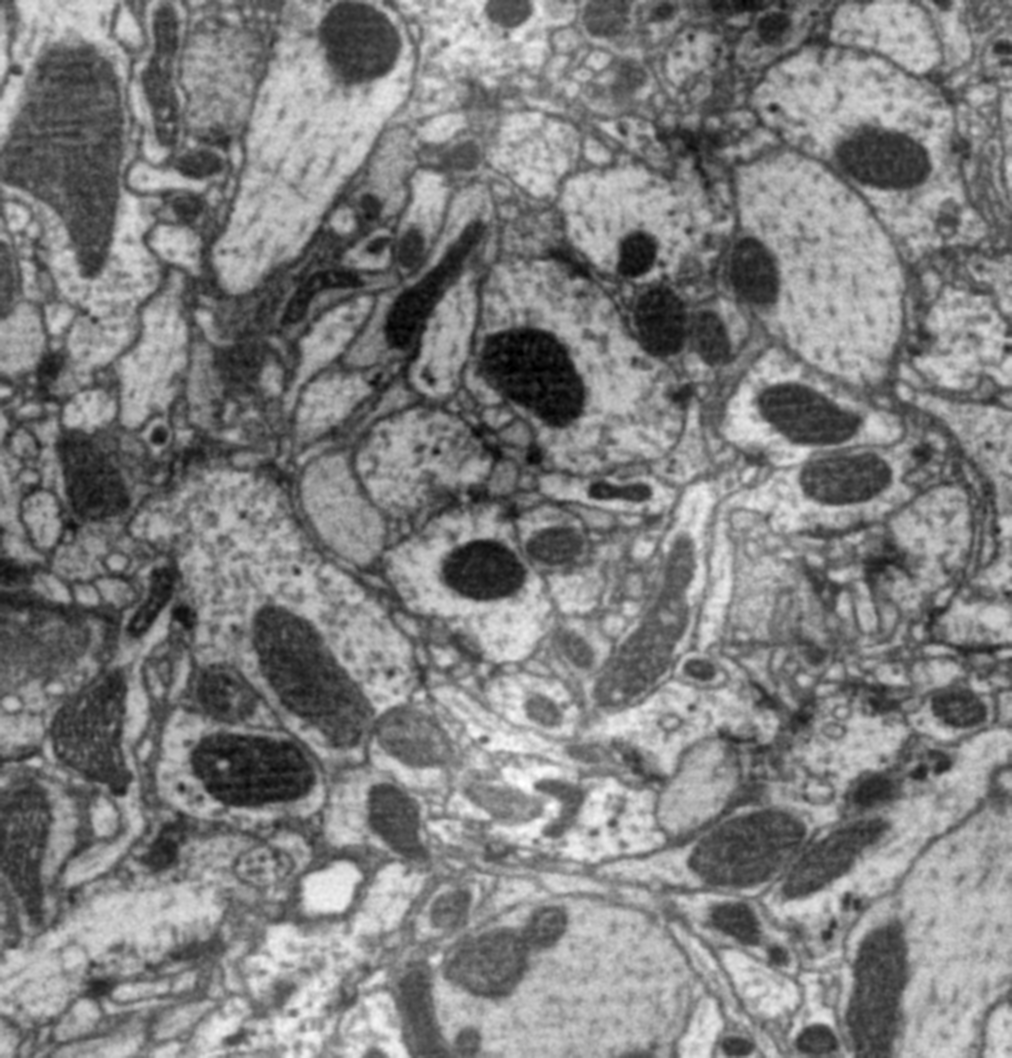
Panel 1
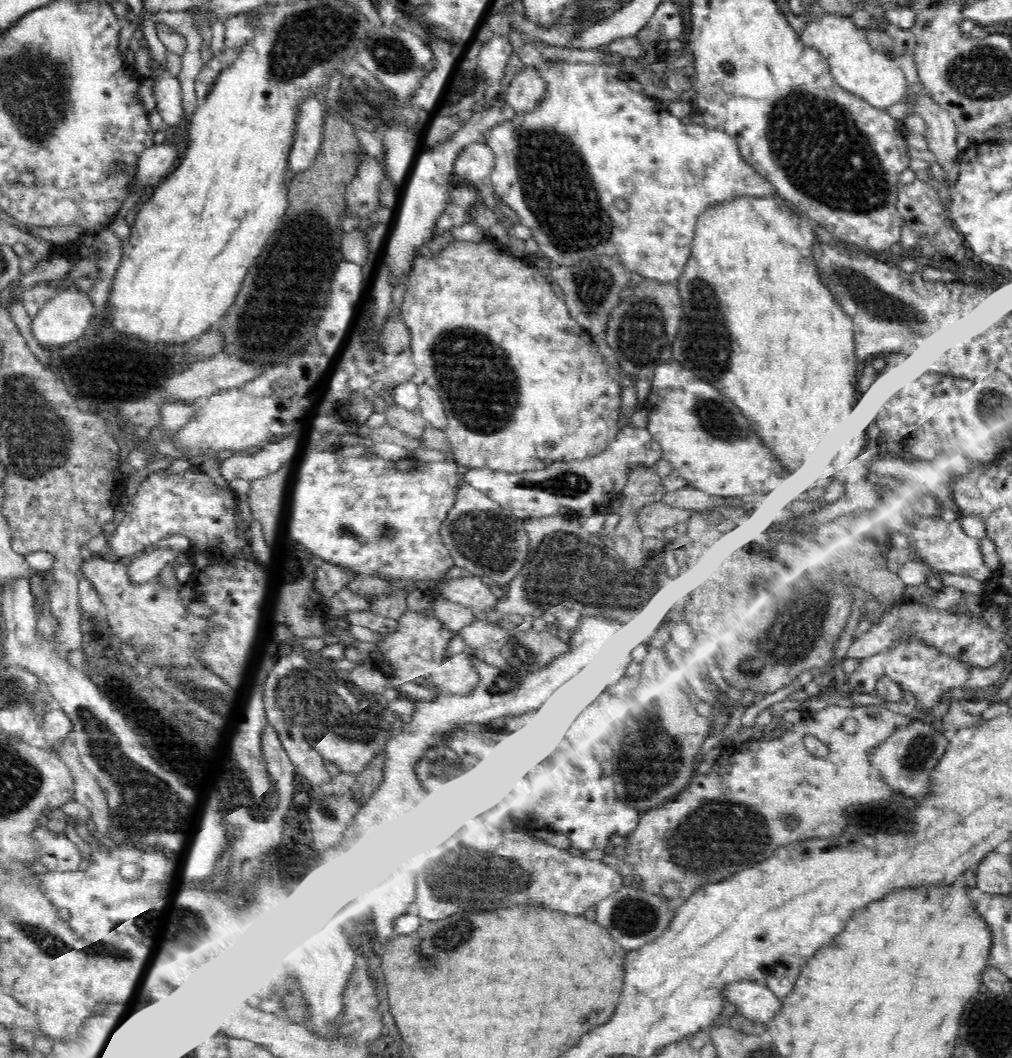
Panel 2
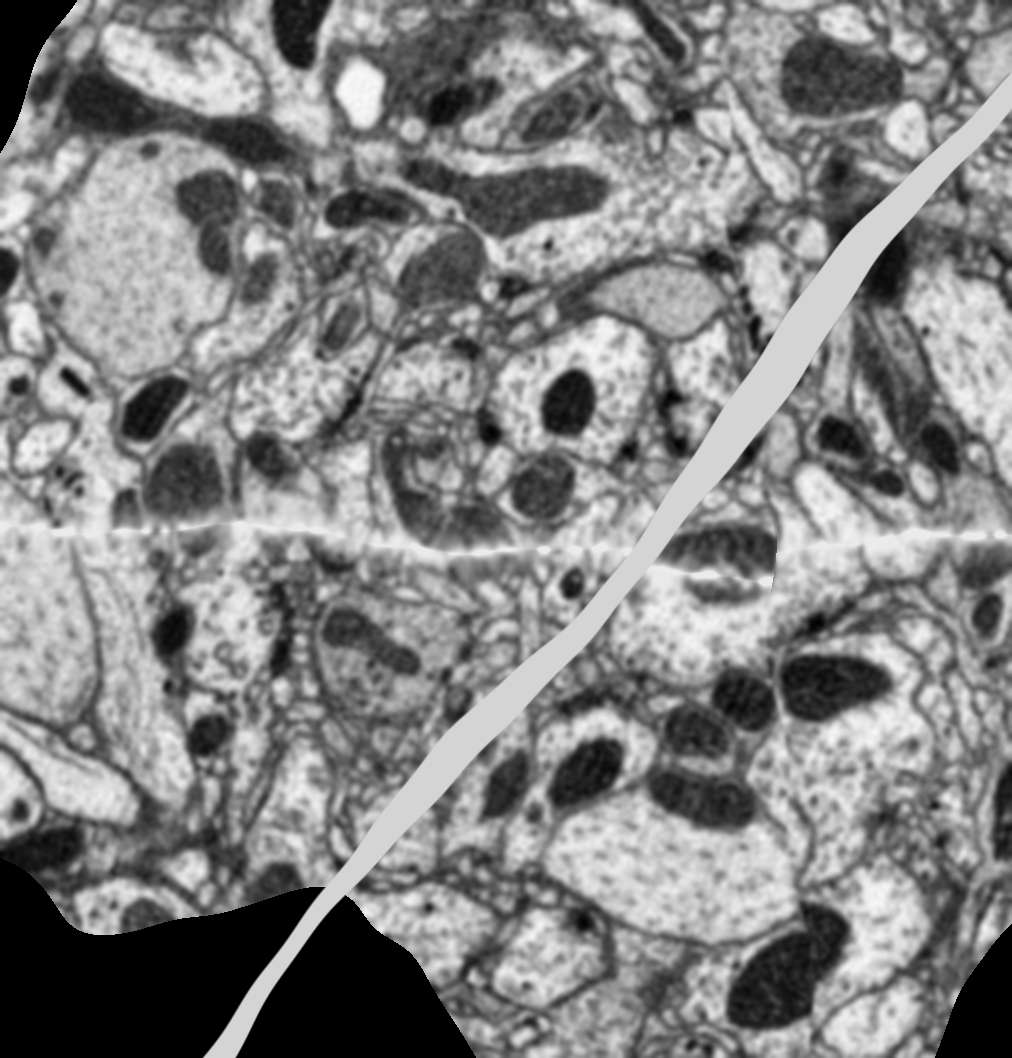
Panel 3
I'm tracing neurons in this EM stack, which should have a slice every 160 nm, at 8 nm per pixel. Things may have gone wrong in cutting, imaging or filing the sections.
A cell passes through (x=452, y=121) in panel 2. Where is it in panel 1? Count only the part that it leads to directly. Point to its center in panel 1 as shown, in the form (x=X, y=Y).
(x=395, y=328)

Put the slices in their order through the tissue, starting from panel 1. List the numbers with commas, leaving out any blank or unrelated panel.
1, 3, 2

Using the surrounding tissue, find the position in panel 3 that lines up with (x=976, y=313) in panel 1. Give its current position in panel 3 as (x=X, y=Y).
(x=588, y=984)

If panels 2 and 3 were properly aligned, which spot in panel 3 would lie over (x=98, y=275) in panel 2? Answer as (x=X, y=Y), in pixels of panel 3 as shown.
(x=971, y=222)

